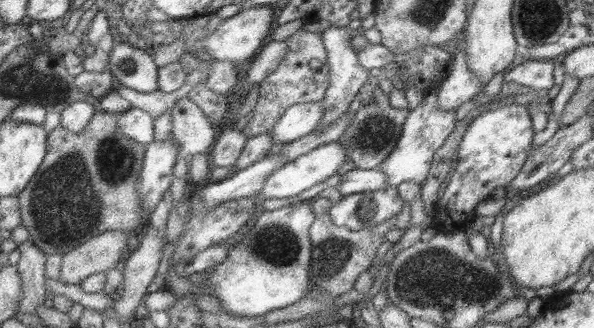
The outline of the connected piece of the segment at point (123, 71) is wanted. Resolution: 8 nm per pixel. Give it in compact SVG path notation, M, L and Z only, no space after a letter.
M126 42L114 44L109 51L107 68L110 75L114 76L120 86L126 90L131 89L142 94L149 94L157 90L157 67L153 62L150 50L140 50L140 48Z

